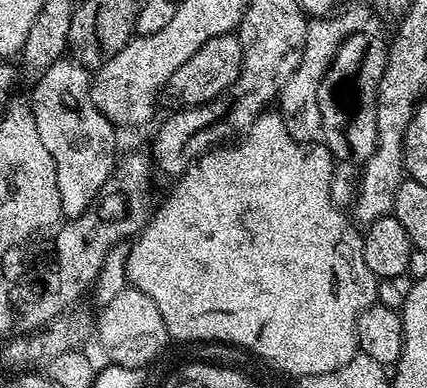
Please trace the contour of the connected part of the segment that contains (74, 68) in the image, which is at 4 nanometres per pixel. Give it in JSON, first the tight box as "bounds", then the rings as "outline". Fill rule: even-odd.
{"bounds":[29,56,116,220],"outline":[[[64,56],[43,74],[38,75],[35,91],[29,97],[37,120],[37,132],[57,168],[57,188],[61,192],[63,218],[70,220],[91,208],[92,202],[115,170],[116,127],[102,114],[91,99],[92,75],[88,67]]]}

